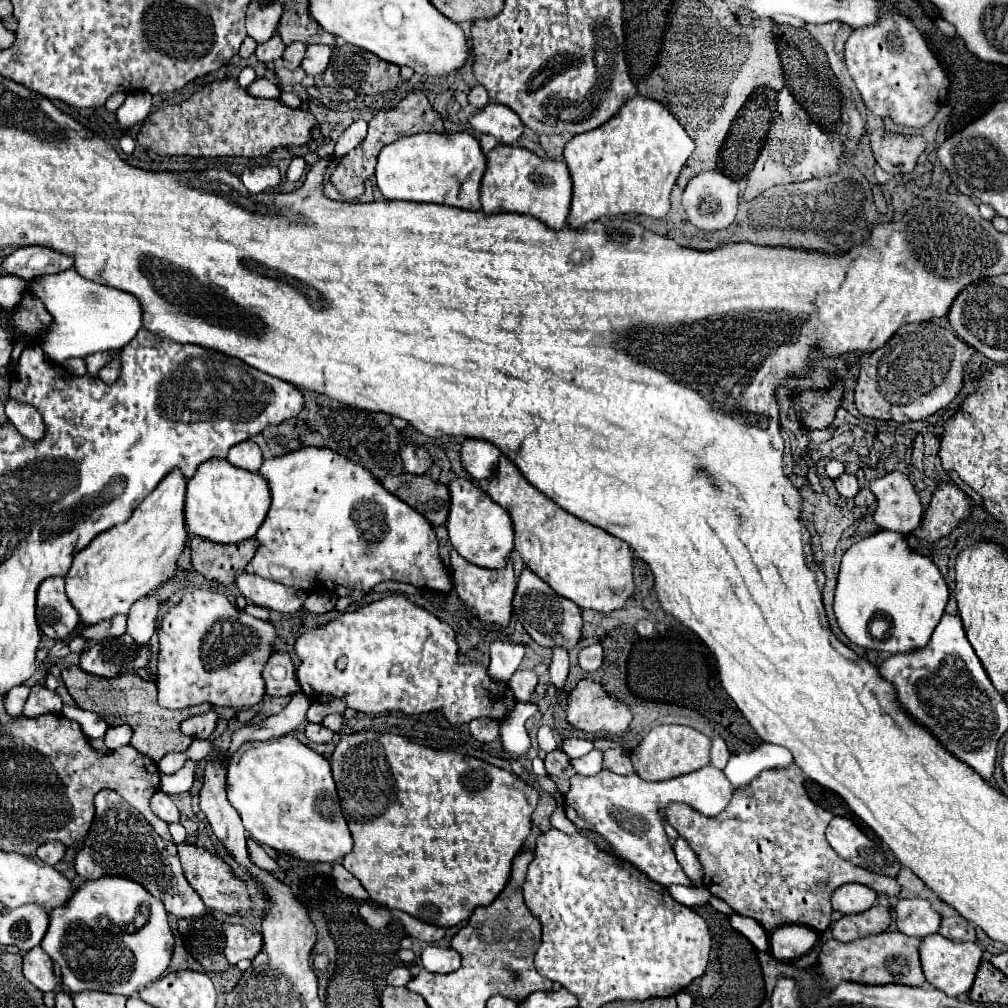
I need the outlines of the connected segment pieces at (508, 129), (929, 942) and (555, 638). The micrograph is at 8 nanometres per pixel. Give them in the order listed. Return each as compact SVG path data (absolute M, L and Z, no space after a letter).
M489 103L487 107L479 109L469 119L469 125L479 133L493 135L497 143L503 143L503 145L515 143L523 133L523 125L517 113L499 103Z
M935 933L935 935L927 935L923 939L919 953L921 953L921 965L923 965L923 973L927 977L927 983L941 989L949 997L959 997L959 995L969 993L969 989L975 981L977 967L981 963L981 955L983 955L979 945L975 945L975 943L955 943L955 941L941 937L939 933Z
M527 567L519 573L519 581L517 581L515 597L513 597L513 613L523 625L523 629L531 635L531 639L535 639L543 647L551 649L555 645L561 645L571 651L581 637L581 625L583 625L581 609L573 601L559 597L545 581L541 581Z

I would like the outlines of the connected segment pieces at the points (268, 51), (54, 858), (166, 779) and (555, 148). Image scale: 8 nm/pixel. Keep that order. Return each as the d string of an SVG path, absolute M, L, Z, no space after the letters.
M275 33L267 43L257 45L255 55L257 55L257 59L259 59L261 63L273 63L273 61L277 61L277 59L283 57L283 51L285 51L285 45L283 45L283 41L279 39L279 35Z
M47 841L37 849L37 857L47 865L55 865L57 861L63 859L63 855L65 855L65 847L55 841Z
M189 759L189 761L185 761L185 765L177 773L173 773L173 775L163 775L161 773L161 785L159 785L159 789L163 793L167 793L167 795L189 791L191 785L193 785L193 779L197 775L197 767L199 767L199 763Z
M541 135L539 143L545 149L549 159L561 161L563 159L563 149L569 143L569 139L571 139L571 135Z

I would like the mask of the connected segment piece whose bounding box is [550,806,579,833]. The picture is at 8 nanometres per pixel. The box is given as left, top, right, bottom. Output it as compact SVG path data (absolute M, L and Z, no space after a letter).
M562 806L556 807L550 820L552 826L561 831L567 831L567 833L571 833L571 831L573 831L573 833L577 833L577 831L579 831L575 825L571 825L571 823L569 823L569 819L567 819L564 807Z

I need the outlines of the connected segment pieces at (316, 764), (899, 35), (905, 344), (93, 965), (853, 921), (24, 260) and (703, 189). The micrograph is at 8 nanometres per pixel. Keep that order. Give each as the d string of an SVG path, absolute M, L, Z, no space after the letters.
M295 737L245 743L239 759L235 755L227 769L227 799L239 811L249 835L277 853L333 865L353 849L329 761Z
M885 11L883 15L879 15L877 23L855 29L849 35L849 39L845 41L843 57L845 57L847 69L849 69L849 73L851 73L853 81L855 81L861 97L863 97L863 103L879 117L889 115L895 123L919 129L919 127L923 127L925 123L929 123L935 117L937 109L947 99L949 79L947 79L945 71L937 63L935 55L929 51L929 47L927 47L923 35L919 33L919 29L907 17L903 17L899 13Z
M935 321L909 323L895 331L895 335L869 355L861 355L861 373L855 385L855 405L861 415L877 419L893 419L897 423L917 421L935 415L939 409L945 409L963 389L963 369L973 357L975 349L961 341L951 329L941 327Z
M107 877L81 885L71 897L71 903L67 903L63 911L55 911L55 915L51 915L49 931L41 947L51 959L55 959L55 963L59 963L63 983L71 993L103 989L105 993L131 997L137 993L137 989L155 983L169 967L173 953L173 933L167 923L167 911L159 899L151 897L151 893L139 887L139 883L131 883L131 879Z
M875 905L857 915L843 915L833 927L833 939L837 941L855 941L873 933L883 933L891 925L891 911L883 905Z
M21 247L3 261L3 269L23 281L31 281L51 273L61 273L69 267L71 257L59 255L57 251L47 251L47 247Z
M705 171L705 173L695 175L687 183L687 187L683 191L683 207L685 207L689 221L697 229L719 231L719 229L727 229L733 223L735 213L737 213L737 195L739 195L739 189L737 189L735 181L731 181L729 177L725 177L719 171Z

